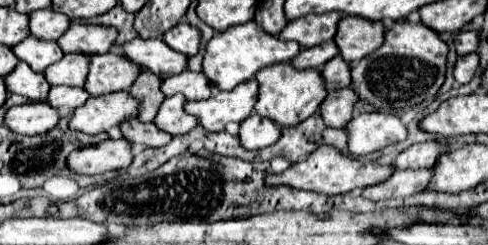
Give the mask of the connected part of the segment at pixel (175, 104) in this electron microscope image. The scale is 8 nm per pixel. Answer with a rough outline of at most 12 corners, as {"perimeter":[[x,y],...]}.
{"perimeter":[[181,95],[161,103],[153,123],[173,137],[197,123],[183,111]]}

